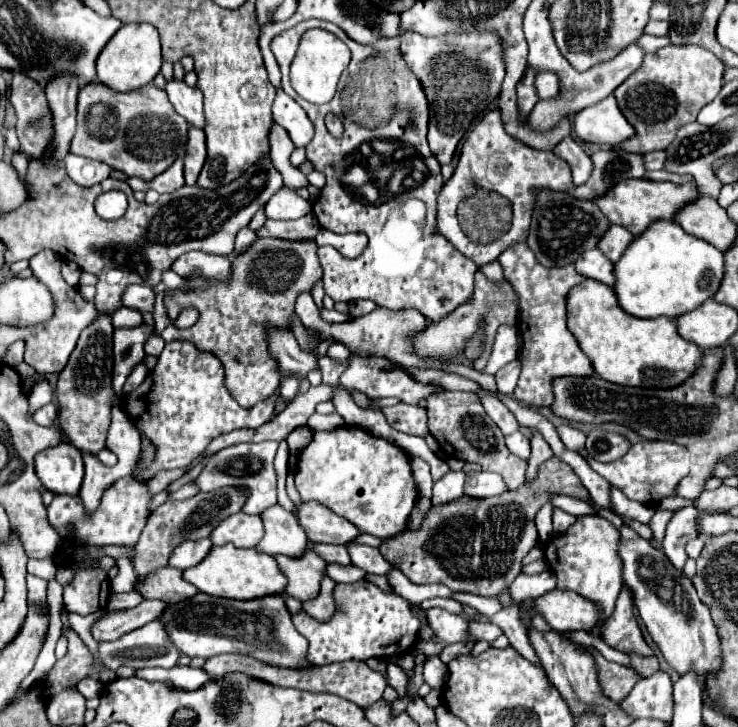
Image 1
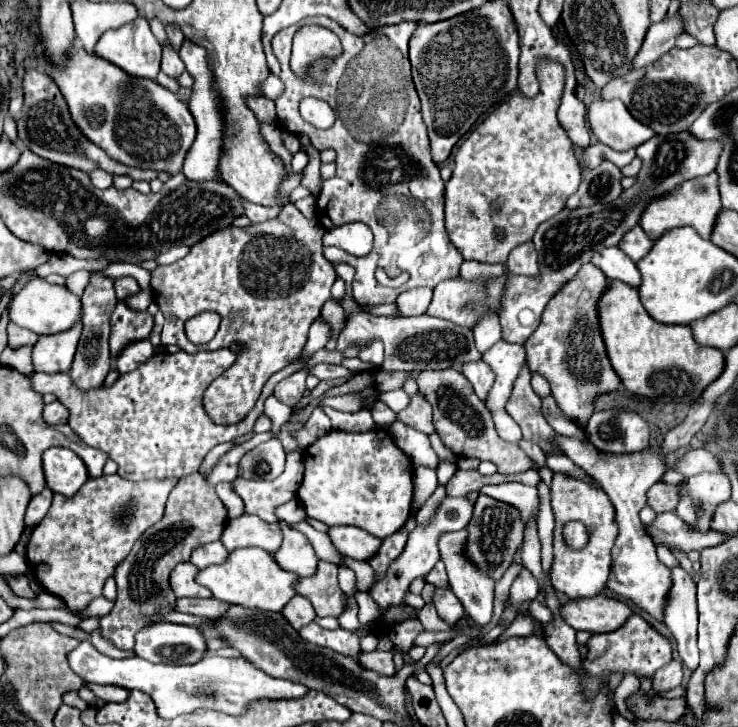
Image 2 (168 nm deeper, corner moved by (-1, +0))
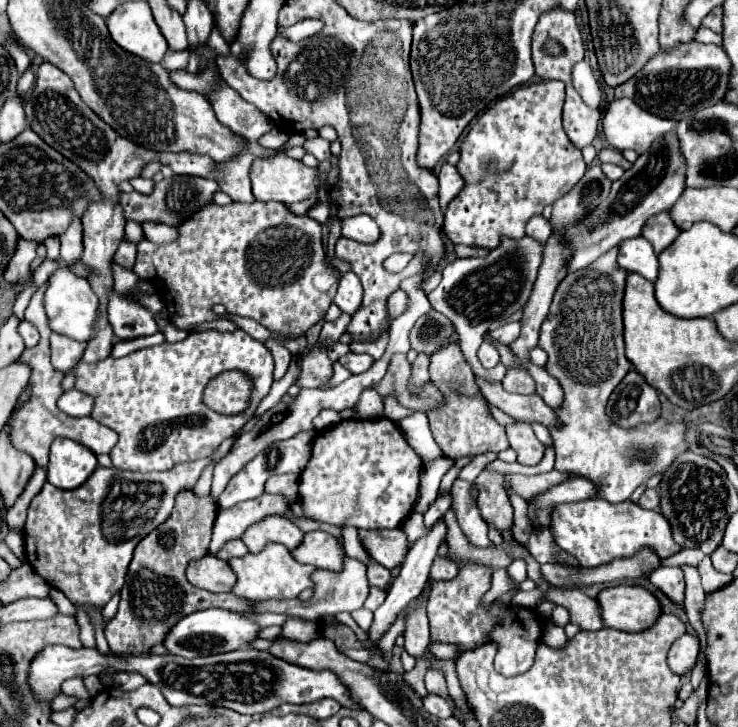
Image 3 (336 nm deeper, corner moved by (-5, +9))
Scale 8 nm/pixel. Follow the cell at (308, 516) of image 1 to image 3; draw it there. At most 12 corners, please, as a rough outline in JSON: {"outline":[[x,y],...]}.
{"outline":[[358,530],[364,550],[384,568],[402,564],[406,534]]}

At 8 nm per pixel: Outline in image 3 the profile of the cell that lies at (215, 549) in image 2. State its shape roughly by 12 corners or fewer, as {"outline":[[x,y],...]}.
{"outline":[[228,540],[220,550],[220,560],[230,560],[234,556],[244,556],[242,540]]}

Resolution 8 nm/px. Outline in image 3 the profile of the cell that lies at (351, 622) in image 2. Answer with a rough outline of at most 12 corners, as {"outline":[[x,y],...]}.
{"outline":[[356,610],[352,618],[364,632],[372,626],[370,610]]}

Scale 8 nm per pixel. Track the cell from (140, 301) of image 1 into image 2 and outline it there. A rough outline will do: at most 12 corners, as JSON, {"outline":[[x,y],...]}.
{"outline":[[134,277],[116,279],[118,299],[138,293],[140,285]]}

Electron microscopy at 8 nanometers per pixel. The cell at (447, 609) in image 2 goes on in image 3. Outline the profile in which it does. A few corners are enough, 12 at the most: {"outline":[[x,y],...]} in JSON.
{"outline":[[436,558],[432,580],[452,580],[458,574],[448,558]]}

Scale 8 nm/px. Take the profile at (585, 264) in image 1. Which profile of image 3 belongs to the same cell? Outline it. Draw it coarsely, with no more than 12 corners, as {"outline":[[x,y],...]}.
{"outline":[[642,238],[618,244],[618,264],[654,282],[658,256]]}

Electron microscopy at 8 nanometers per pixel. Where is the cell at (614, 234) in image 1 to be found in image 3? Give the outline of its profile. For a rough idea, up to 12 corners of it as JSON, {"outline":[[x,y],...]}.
{"outline":[[668,212],[652,216],[642,236],[656,254],[668,248],[680,230]]}

